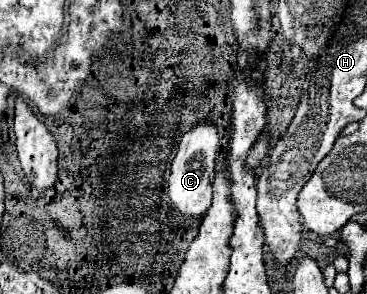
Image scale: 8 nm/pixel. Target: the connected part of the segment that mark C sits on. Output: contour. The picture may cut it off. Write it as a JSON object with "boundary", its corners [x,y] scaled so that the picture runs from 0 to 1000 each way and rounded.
{"boundary":[[[553,405],[520,446],[510,446],[482,500],[482,520],[466,554],[463,592],[455,582],[455,684],[466,690],[466,731],[485,721],[507,738],[553,738],[575,697],[580,602],[586,602],[586,534],[597,507],[591,432]]]}

